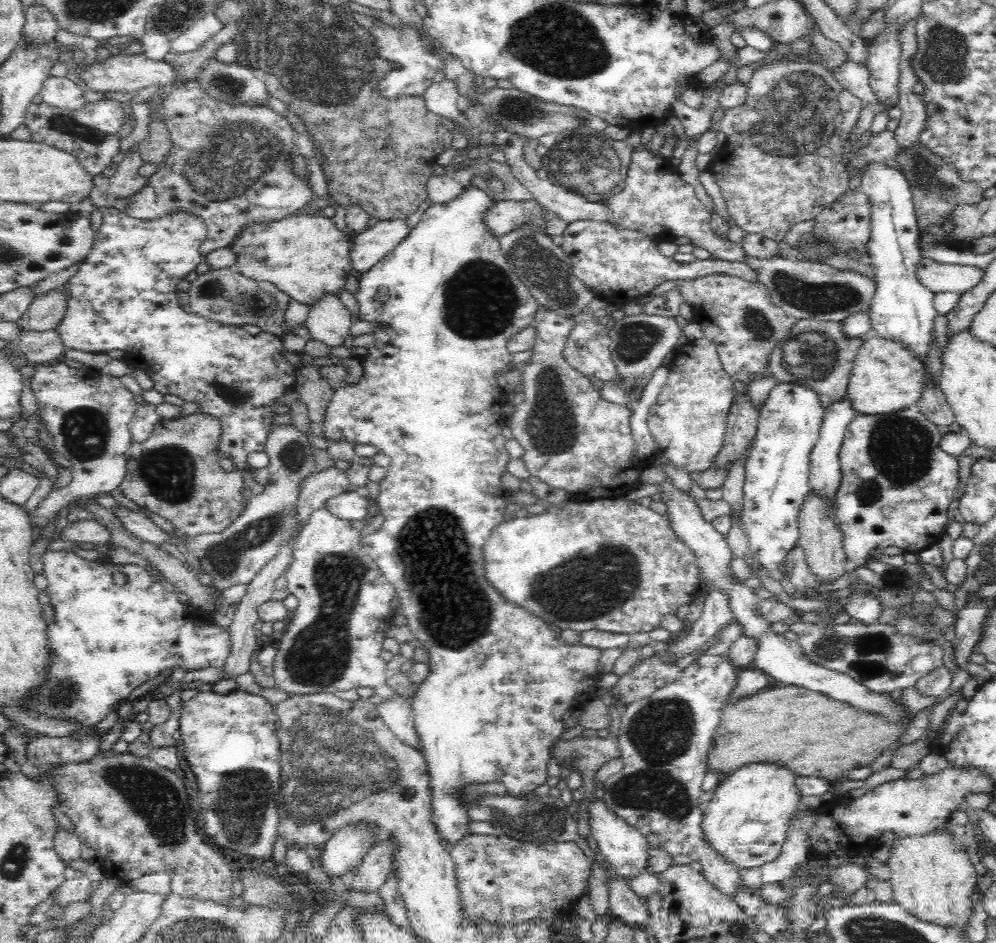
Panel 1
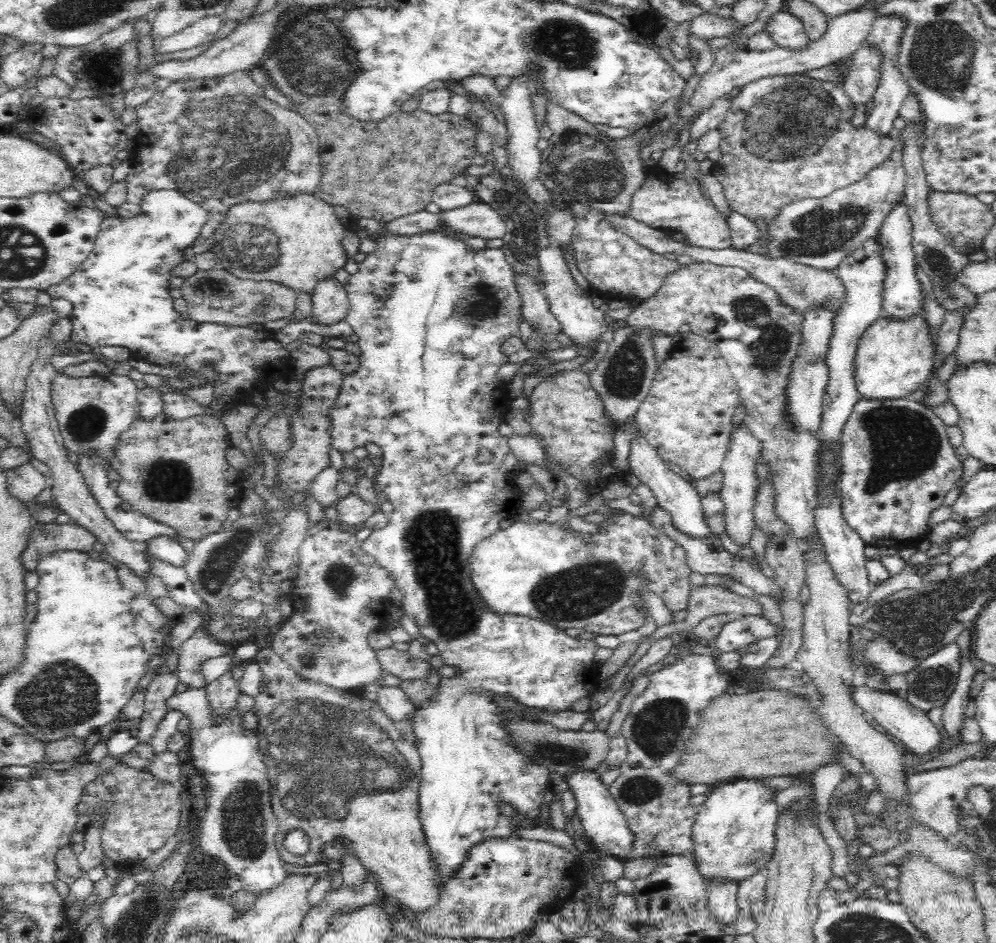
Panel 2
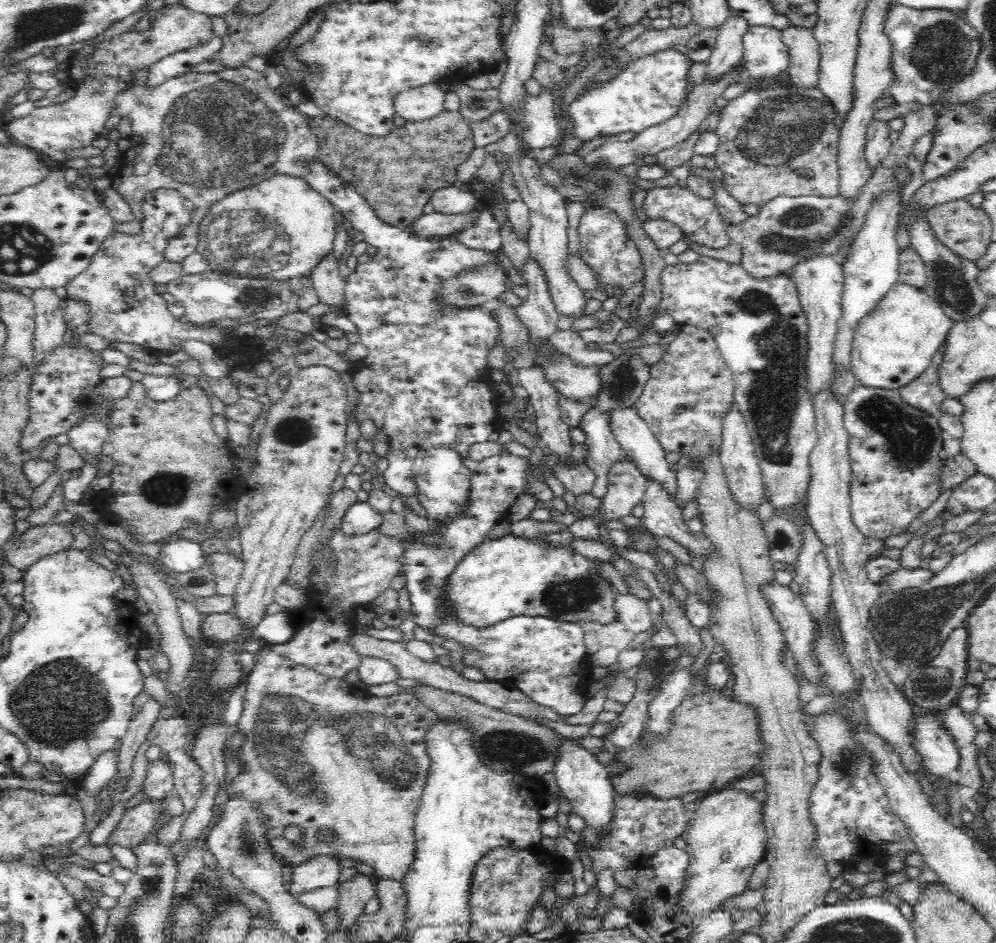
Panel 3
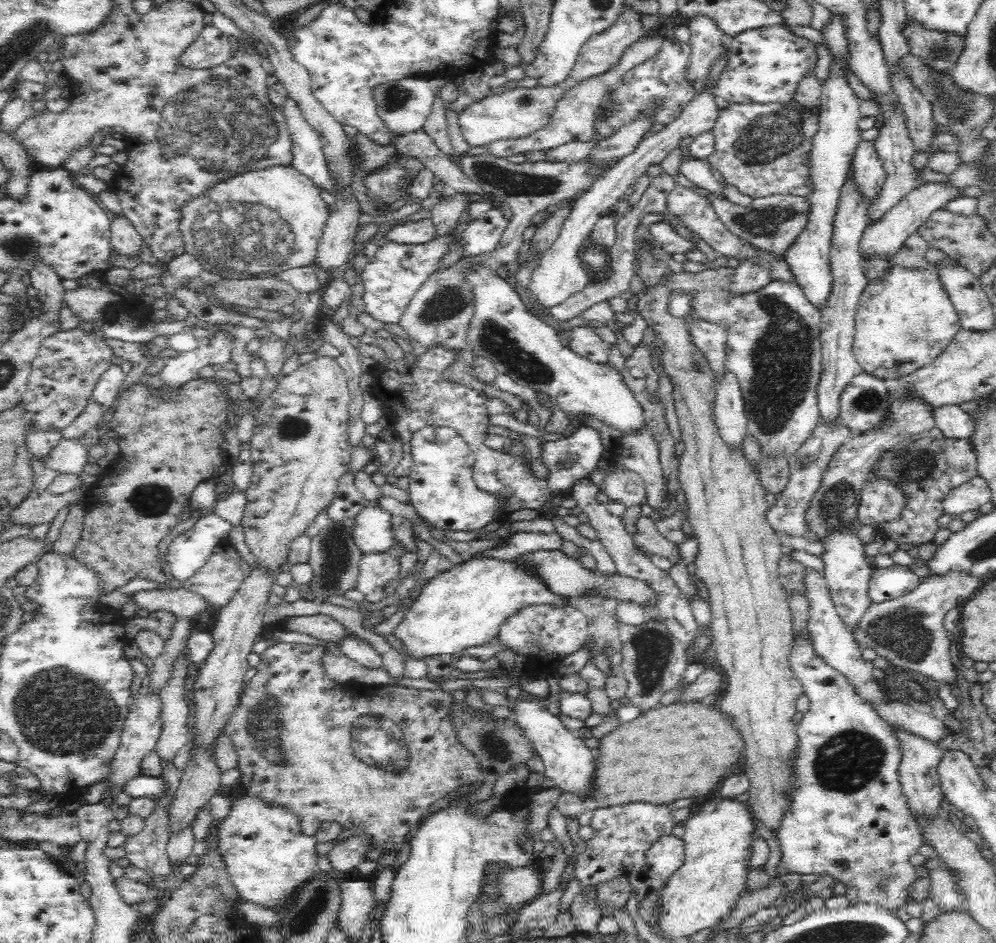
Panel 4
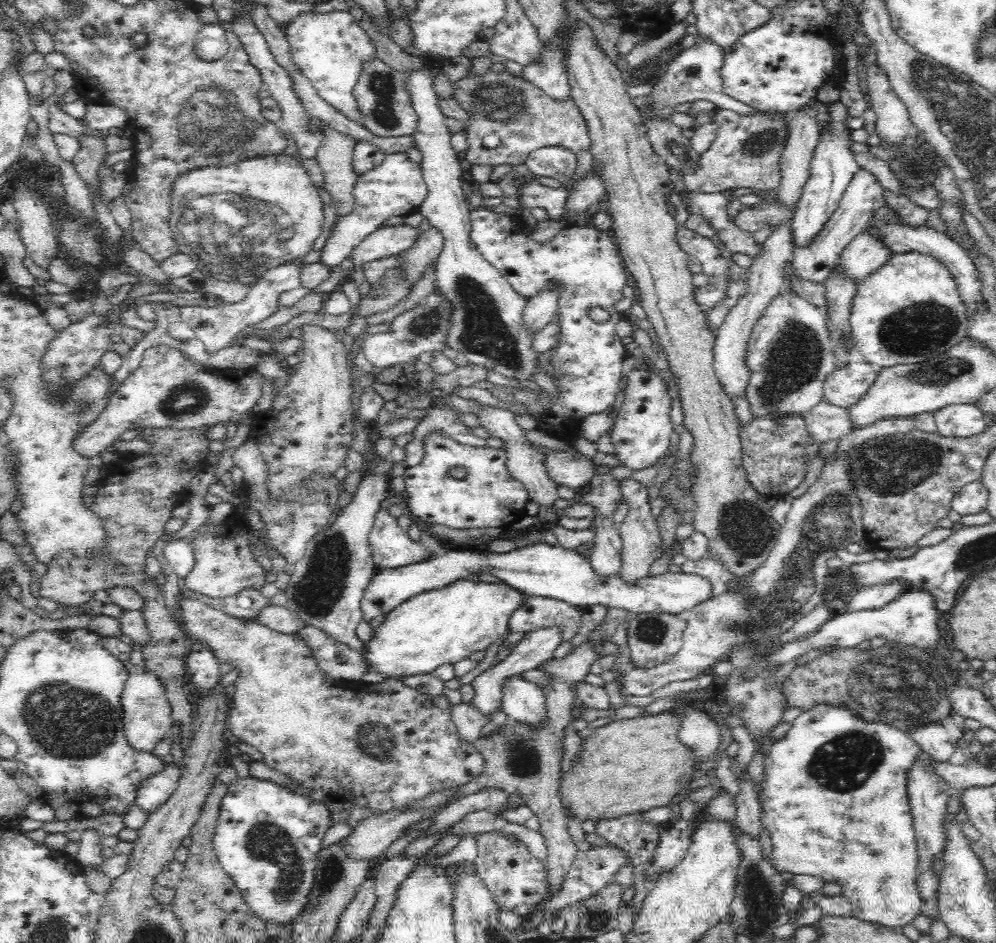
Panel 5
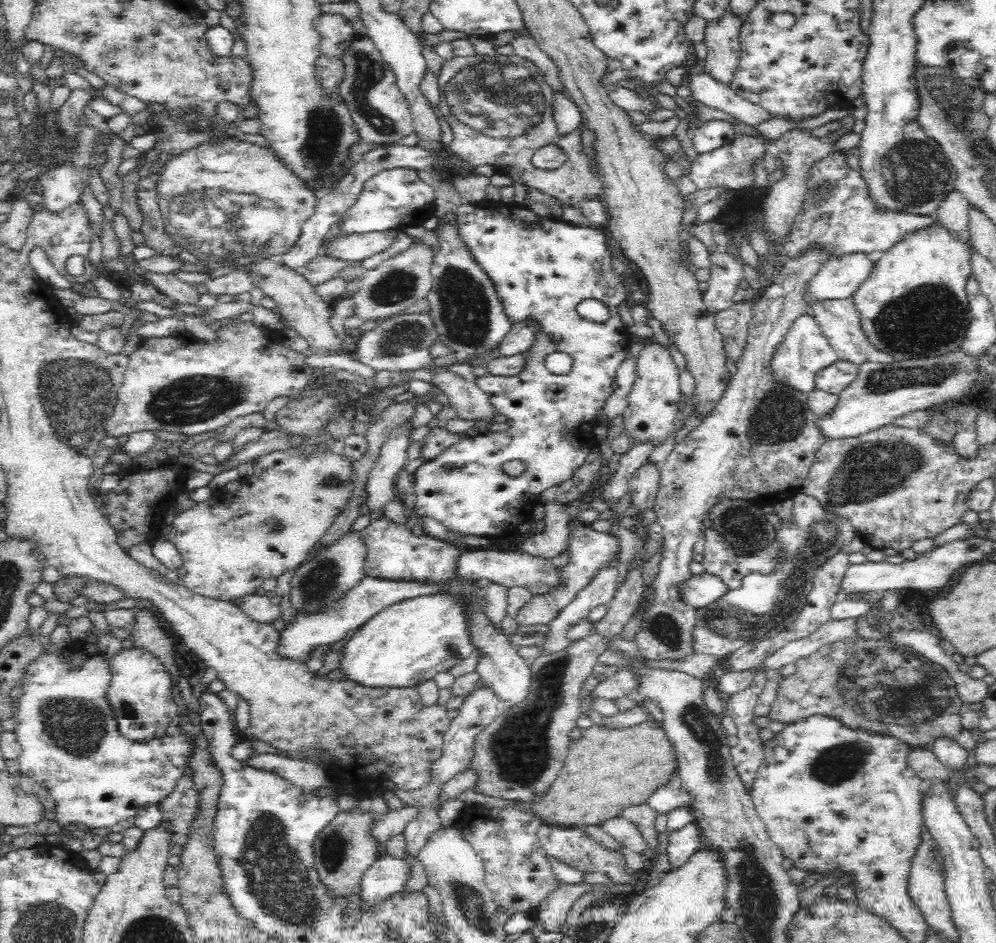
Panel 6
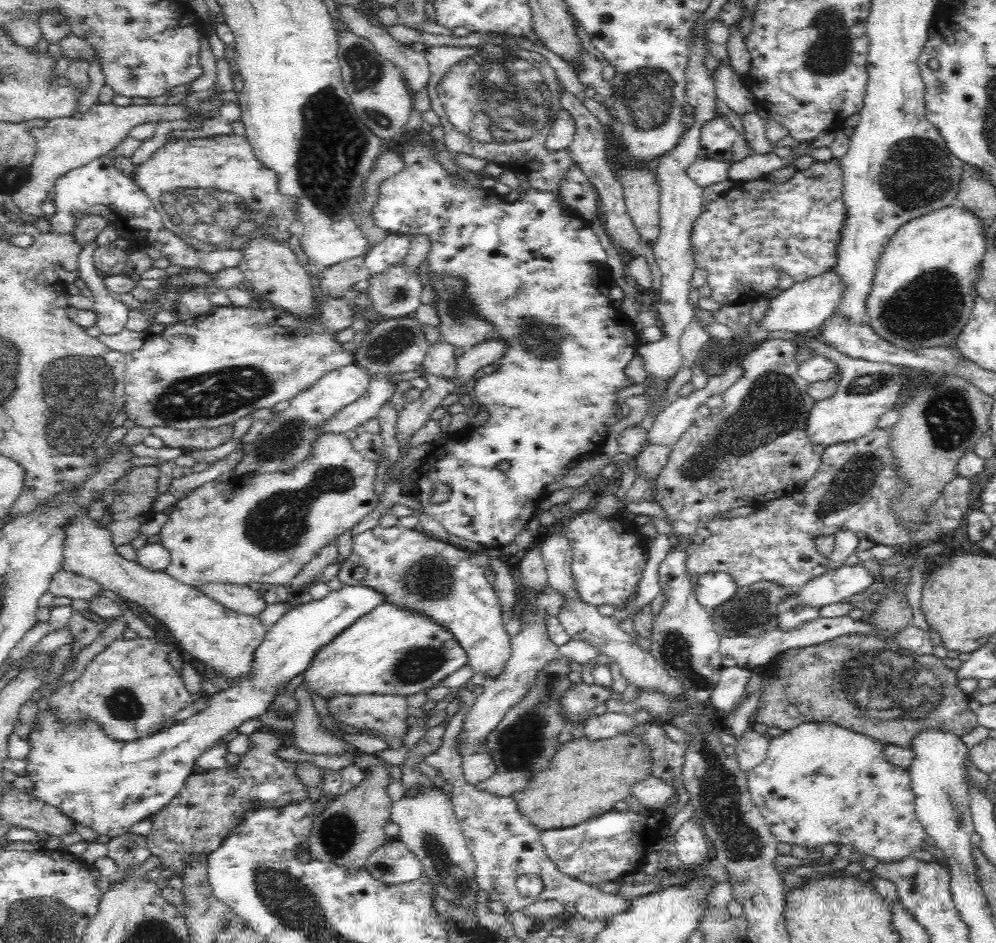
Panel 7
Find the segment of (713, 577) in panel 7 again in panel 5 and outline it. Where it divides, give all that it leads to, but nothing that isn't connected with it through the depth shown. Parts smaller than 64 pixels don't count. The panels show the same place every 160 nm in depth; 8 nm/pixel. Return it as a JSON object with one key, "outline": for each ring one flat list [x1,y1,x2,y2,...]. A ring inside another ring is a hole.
{"outline":[[536,543,532,546,497,553,480,547,456,547,444,555,432,557,426,562,402,566,399,569,376,571,368,588,364,590,361,600,362,619,368,623,375,617,388,614,418,594,427,591,440,591,459,580,470,576,488,574,499,578,504,585,529,597,552,598,580,607,604,605,608,608,620,608,634,614,640,612,668,612,684,615,693,607,699,606,713,598,713,587,710,580,697,574,688,574,671,568,667,573,642,578,628,587,618,576,601,580,591,569,588,559,582,558,576,551,564,550,560,545]]}

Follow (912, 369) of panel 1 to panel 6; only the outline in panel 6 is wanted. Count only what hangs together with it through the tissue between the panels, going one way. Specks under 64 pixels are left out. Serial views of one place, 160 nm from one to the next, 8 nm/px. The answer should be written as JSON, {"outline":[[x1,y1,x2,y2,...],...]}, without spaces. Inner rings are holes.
{"outline":[[934,219,931,225,906,233,893,245,882,252,882,258,874,264,868,278,852,294,866,337,878,349,894,355,894,360,957,354,971,317,966,285,970,274,973,274,973,244]]}

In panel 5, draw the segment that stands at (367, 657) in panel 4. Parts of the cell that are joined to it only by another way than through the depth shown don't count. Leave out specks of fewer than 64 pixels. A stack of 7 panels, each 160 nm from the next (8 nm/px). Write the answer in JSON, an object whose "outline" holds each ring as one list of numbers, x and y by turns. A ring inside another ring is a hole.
{"outline":[[391,455,375,460,371,470,360,481,358,490,348,504,348,508,344,508,340,516,336,515,327,528,320,530,314,538,310,538,304,556,291,566,288,587,284,590,288,599,287,610,298,615,302,621,306,622,306,625,320,628,320,631,326,632,336,642,344,642,357,652,364,650,357,633,359,623,363,620,361,600,364,590,368,588,370,580,376,573,368,538,376,513,382,509,382,502,388,500,388,497,393,498,389,481,392,468,394,468,394,460]]}

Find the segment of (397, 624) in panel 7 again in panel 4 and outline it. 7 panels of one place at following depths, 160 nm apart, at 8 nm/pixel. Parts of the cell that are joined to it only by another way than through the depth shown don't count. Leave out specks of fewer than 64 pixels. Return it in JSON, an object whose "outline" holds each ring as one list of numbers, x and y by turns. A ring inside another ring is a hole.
{"outline":[[475,555,460,564,452,565,450,569,430,580,422,588,418,598,414,598,414,602,408,605,408,610,404,612,400,624,392,630,391,635,402,646,404,661,408,658,426,661,432,656,442,656,442,654,458,657,466,648,484,646,491,642,494,644,494,640,499,638,501,626,510,616,528,606,549,603,564,606,564,604,570,605,572,601,554,597,539,580,536,580,529,572,525,572,521,566,515,566,513,561,499,562,493,558,485,558,485,555]]}

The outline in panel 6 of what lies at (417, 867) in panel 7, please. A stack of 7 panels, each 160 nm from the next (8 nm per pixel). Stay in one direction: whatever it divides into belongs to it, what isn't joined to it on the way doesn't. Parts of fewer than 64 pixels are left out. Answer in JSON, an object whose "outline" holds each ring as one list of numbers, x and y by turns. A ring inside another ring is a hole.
{"outline":[[381,852,366,869,360,886,359,899,364,909,400,892,410,877,410,865,406,859,394,858]]}

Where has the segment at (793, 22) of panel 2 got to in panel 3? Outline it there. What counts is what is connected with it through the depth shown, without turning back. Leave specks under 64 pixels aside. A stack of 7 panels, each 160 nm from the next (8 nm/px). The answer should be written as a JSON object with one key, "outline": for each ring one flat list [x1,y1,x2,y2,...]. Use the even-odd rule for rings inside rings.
{"outline":[[792,26,782,34,790,49,789,84,796,90,817,88,821,56,812,31]]}

